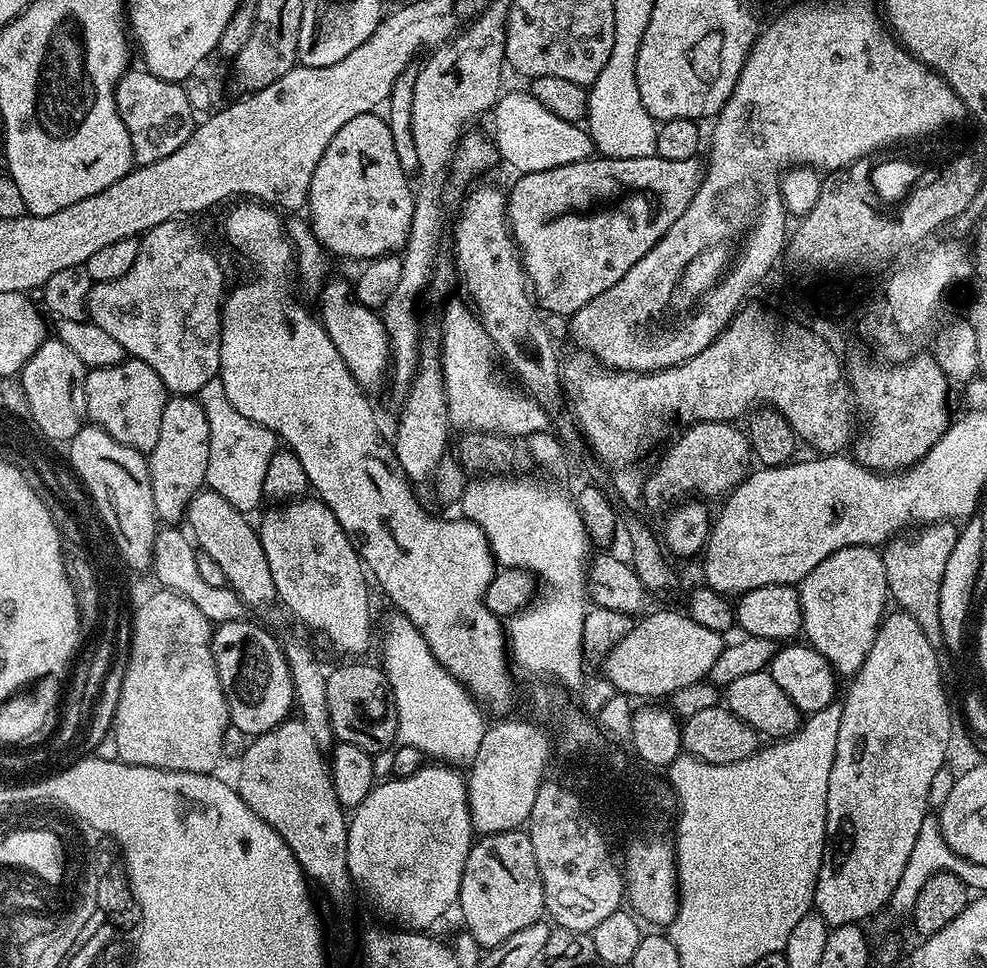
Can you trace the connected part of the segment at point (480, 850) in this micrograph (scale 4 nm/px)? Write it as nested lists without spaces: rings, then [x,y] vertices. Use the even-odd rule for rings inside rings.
[[[517,830],[481,835],[464,863],[458,912],[464,915],[463,927],[487,950],[506,942],[510,934],[525,926],[541,923],[544,887],[534,859],[534,845],[527,831]]]

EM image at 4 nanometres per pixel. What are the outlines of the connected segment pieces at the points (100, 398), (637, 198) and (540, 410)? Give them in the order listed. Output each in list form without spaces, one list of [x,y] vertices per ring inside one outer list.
[[[126,358],[120,364],[105,368],[90,368],[84,374],[87,419],[101,428],[122,446],[130,446],[142,453],[154,450],[162,427],[162,410],[170,399],[162,378],[146,366],[146,362]]]
[[[654,155],[621,160],[593,158],[554,166],[554,170],[523,173],[506,196],[508,228],[520,250],[524,274],[537,305],[545,313],[571,318],[586,302],[598,298],[602,290],[610,290],[682,218],[682,210],[686,210],[704,178],[705,167],[705,161],[696,156],[667,160]]]
[[[449,297],[444,303],[442,314],[442,334],[440,334],[440,365],[443,370],[443,386],[446,390],[447,414],[449,423],[456,429],[475,432],[495,432],[514,440],[518,437],[527,438],[534,433],[547,431],[552,424],[552,418],[543,405],[533,400],[523,391],[506,388],[500,384],[492,372],[492,356],[495,348],[492,339],[482,326],[476,313],[468,302],[461,297]]]

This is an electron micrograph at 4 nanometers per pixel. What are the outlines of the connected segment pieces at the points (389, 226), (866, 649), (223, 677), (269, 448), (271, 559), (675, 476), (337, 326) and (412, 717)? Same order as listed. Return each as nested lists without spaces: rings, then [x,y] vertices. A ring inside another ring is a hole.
[[[376,112],[350,118],[330,138],[330,146],[310,178],[306,216],[316,241],[336,256],[361,256],[361,261],[371,262],[403,249],[413,214],[414,188],[404,173],[391,126]]]
[[[866,544],[838,550],[806,574],[798,591],[803,639],[829,660],[837,674],[853,677],[874,645],[876,631],[890,604],[883,555]]]
[[[245,618],[219,625],[212,634],[212,657],[226,698],[231,727],[255,738],[289,719],[294,708],[292,682],[281,641]]]
[[[219,377],[202,386],[196,398],[203,406],[210,426],[210,449],[207,458],[205,485],[219,493],[232,507],[243,514],[250,513],[263,501],[266,469],[278,448],[278,437],[268,427],[251,422],[235,410],[226,396],[225,386]]]
[[[297,498],[287,501],[283,506],[269,507],[272,509],[261,518],[260,524],[258,523],[258,533],[262,544],[262,550],[265,551],[266,560],[269,562],[270,575],[274,580],[279,603],[284,603],[285,606],[292,611],[294,619],[301,620],[302,623],[309,624],[312,628],[317,628],[330,643],[337,644],[337,646],[348,655],[345,657],[363,657],[360,655],[372,644],[372,604],[368,601],[368,584],[370,585],[370,580],[366,575],[364,561],[360,559],[359,551],[352,545],[350,538],[342,530],[342,526],[338,526],[338,518],[334,518],[334,514],[325,506],[323,500],[319,498],[311,498],[312,500],[308,499],[309,498]]]
[[[702,420],[698,424],[685,427],[684,433],[665,450],[664,457],[656,464],[656,469],[645,475],[642,491],[645,506],[667,509],[681,498],[724,498],[733,492],[748,475],[748,460],[753,459],[747,431],[743,427],[736,427],[740,426],[723,420]]]
[[[329,279],[319,289],[320,309],[318,315],[323,323],[326,334],[330,334],[330,342],[338,346],[338,354],[346,362],[350,374],[365,390],[376,388],[380,379],[385,379],[390,368],[388,355],[388,335],[384,329],[384,322],[379,311],[358,302],[353,285],[344,280]]]
[[[389,611],[384,620],[384,661],[398,714],[396,744],[414,746],[425,757],[449,766],[468,766],[482,742],[486,722],[481,705],[434,658],[430,646],[406,614]]]

